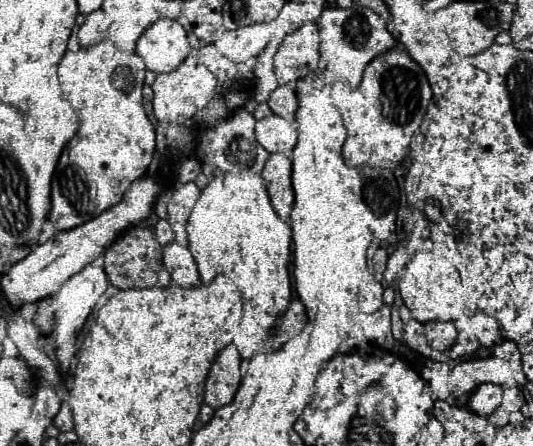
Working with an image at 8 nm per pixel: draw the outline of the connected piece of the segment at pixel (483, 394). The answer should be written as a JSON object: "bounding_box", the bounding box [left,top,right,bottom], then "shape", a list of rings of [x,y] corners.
{"bounding_box":[469,383,503,415],"shape":[[[485,383],[479,385],[469,401],[469,407],[479,413],[479,415],[493,415],[495,409],[501,405],[501,397],[503,397],[503,387],[495,385],[495,383]]]}

